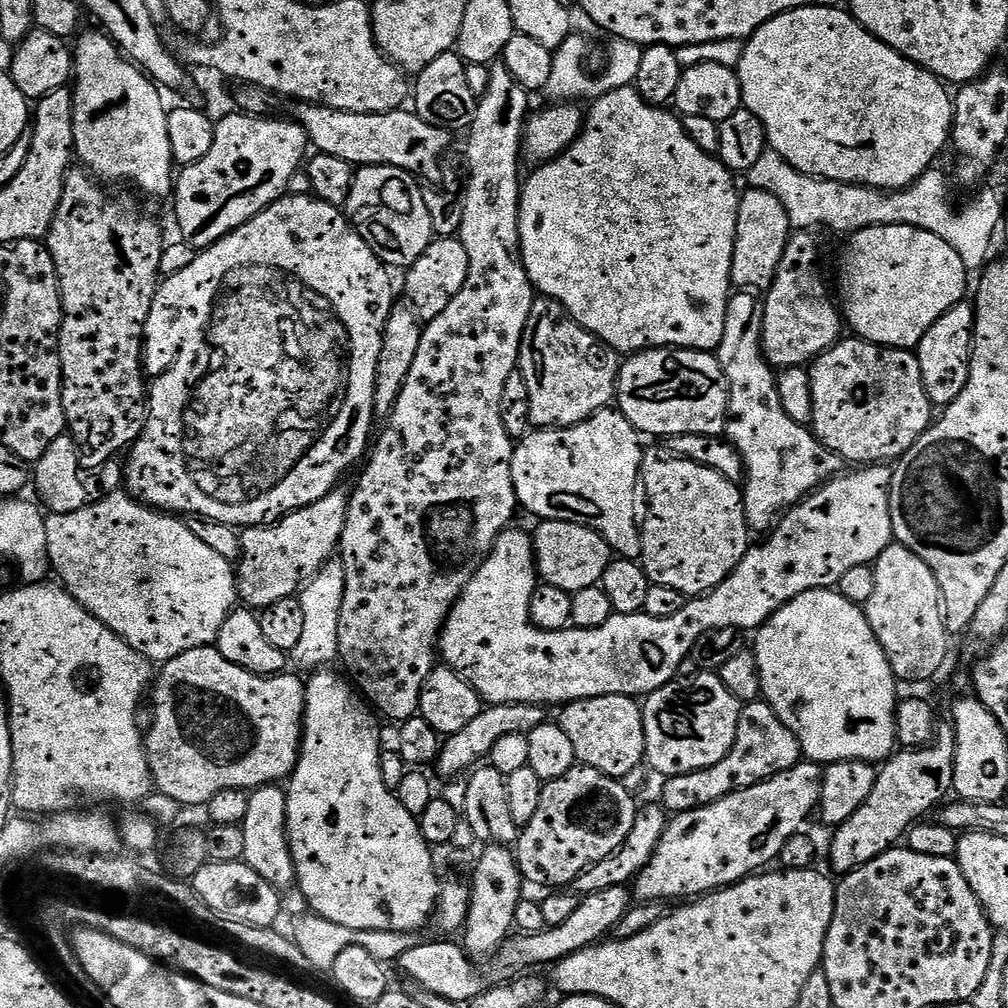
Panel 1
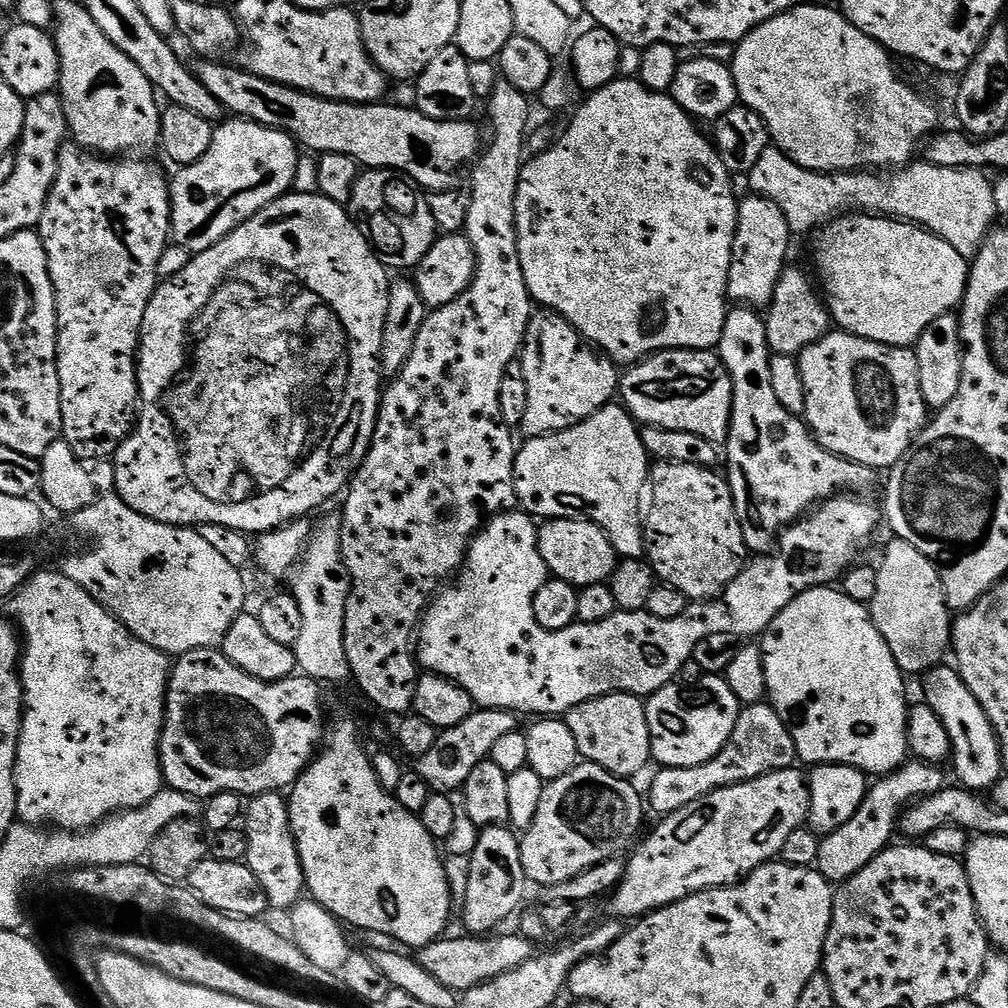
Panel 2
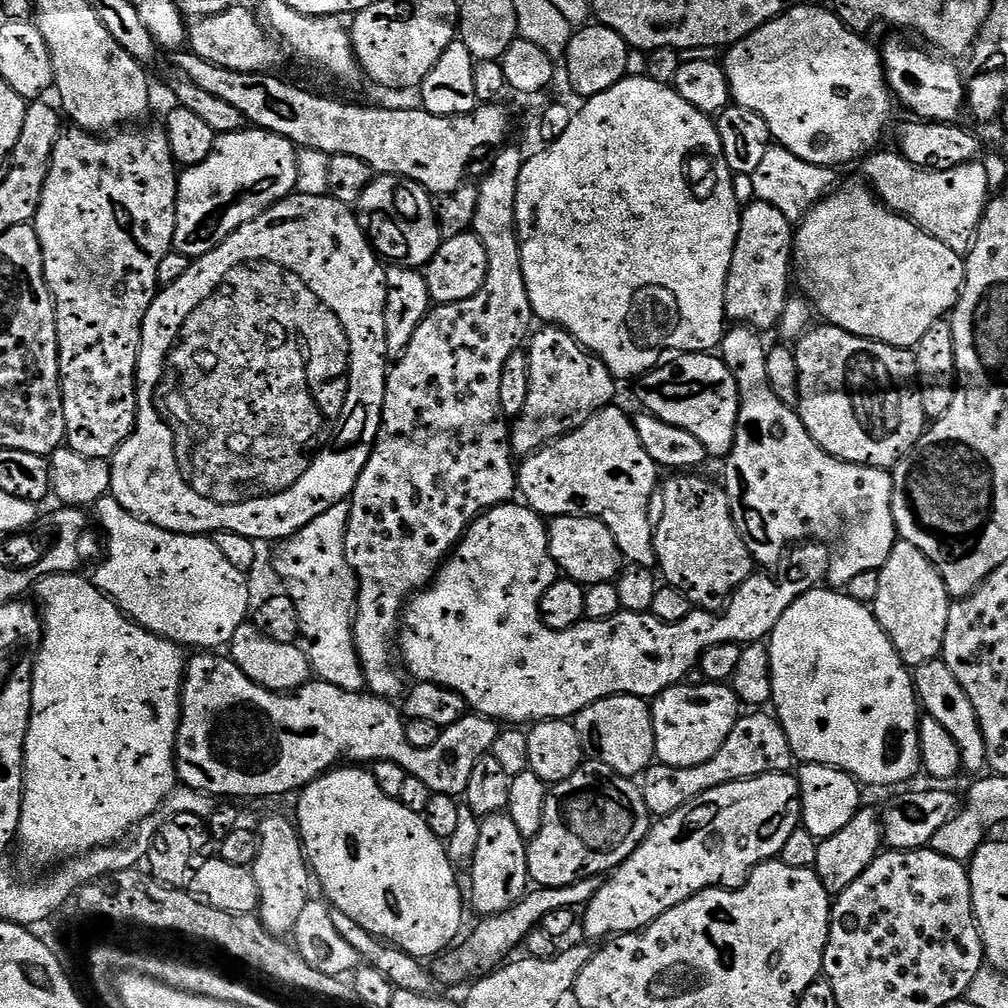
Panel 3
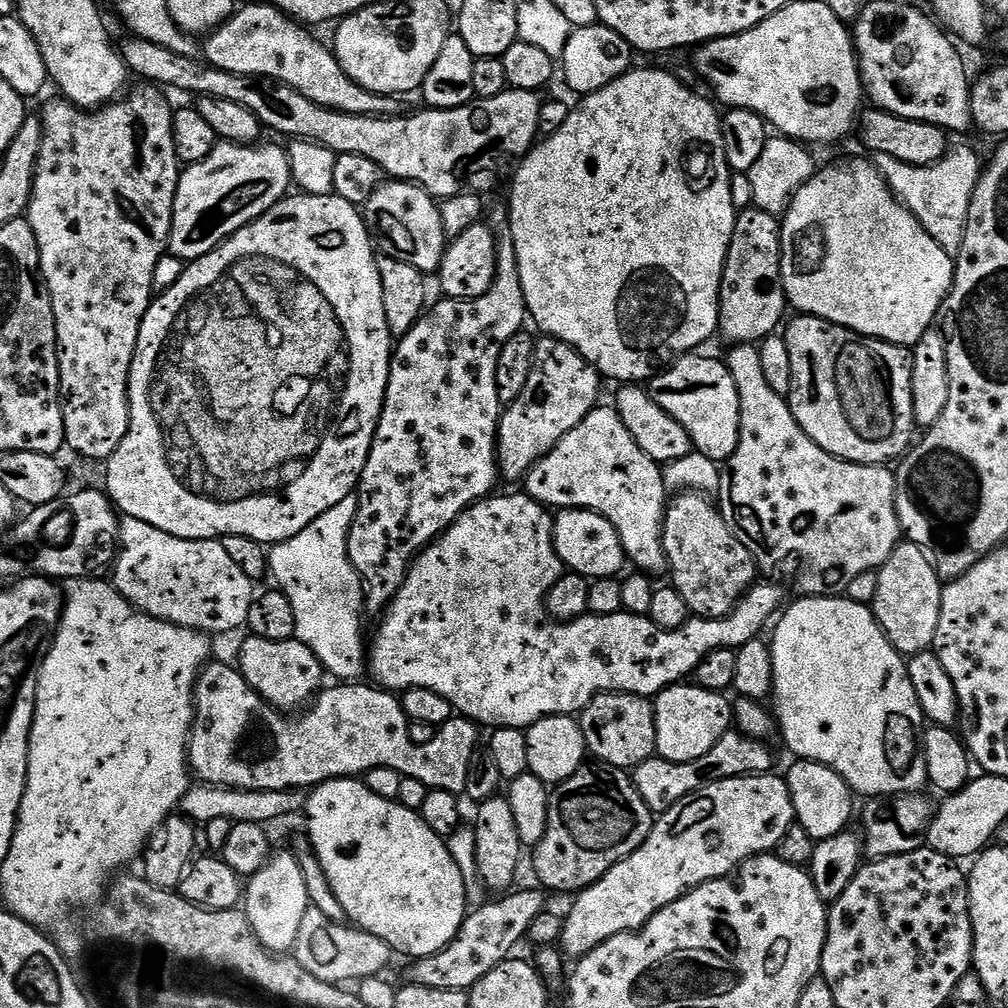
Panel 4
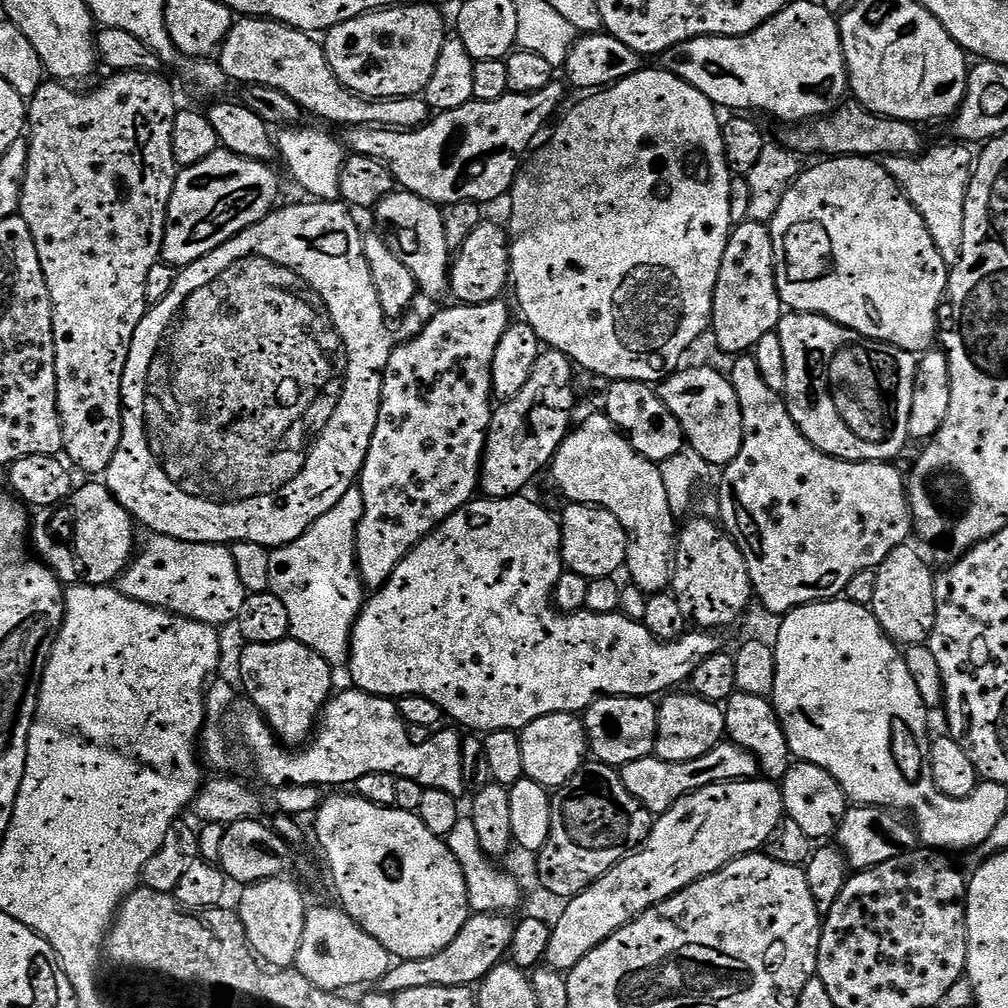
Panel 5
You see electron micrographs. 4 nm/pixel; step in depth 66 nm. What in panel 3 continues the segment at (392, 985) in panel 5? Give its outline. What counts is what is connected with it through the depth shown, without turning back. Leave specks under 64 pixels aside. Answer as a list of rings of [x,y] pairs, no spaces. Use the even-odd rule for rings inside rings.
[[[591,876],[570,886],[558,886],[557,888],[533,887],[510,910],[506,910],[502,914],[477,919],[475,921],[477,923],[476,929],[468,937],[465,935],[459,943],[441,952],[439,956],[431,961],[430,971],[433,977],[441,985],[442,983],[465,983],[464,985],[467,985],[469,982],[477,981],[487,973],[492,973],[513,955],[511,952],[515,948],[519,949],[523,945],[524,939],[530,934],[530,930],[543,925],[546,914],[563,908],[583,909],[584,905],[590,902],[590,898],[594,898],[594,894],[600,888],[600,885],[601,881],[597,877]]]

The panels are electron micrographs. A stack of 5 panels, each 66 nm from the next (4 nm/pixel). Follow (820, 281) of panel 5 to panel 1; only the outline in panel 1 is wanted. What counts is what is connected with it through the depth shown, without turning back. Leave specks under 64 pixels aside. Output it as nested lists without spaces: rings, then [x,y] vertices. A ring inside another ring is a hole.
[[[876,224],[872,228],[863,228],[861,232],[851,233],[847,240],[848,245],[844,248],[844,269],[840,272],[840,292],[844,295],[842,316],[847,327],[853,328],[856,331],[853,333],[861,340],[868,340],[871,344],[881,344],[884,348],[915,349],[926,334],[926,330],[930,330],[930,326],[934,326],[934,322],[938,322],[938,318],[942,318],[942,314],[946,314],[946,310],[950,310],[950,306],[961,303],[967,297],[964,296],[967,292],[969,295],[968,279],[970,279],[970,273],[968,268],[962,262],[962,258],[958,258],[958,250],[954,250],[954,246],[950,246],[950,242],[942,242],[942,238],[938,238],[938,234],[930,234],[926,230],[905,224]]]

